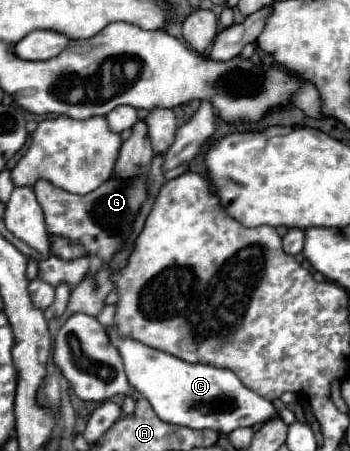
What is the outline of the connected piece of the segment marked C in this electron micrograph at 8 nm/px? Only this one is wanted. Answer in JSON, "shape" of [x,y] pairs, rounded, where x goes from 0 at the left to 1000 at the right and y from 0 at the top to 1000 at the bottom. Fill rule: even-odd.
{"shape":[[[311,727],[317,758],[340,772],[369,851],[409,874],[449,922],[483,940],[511,940],[534,949],[603,949],[614,958],[666,958],[683,945],[757,940],[791,922],[780,891],[729,874],[683,847],[683,838],[643,816],[614,816],[597,807],[540,807],[489,785],[426,772],[403,758],[351,754],[323,727]]]}

